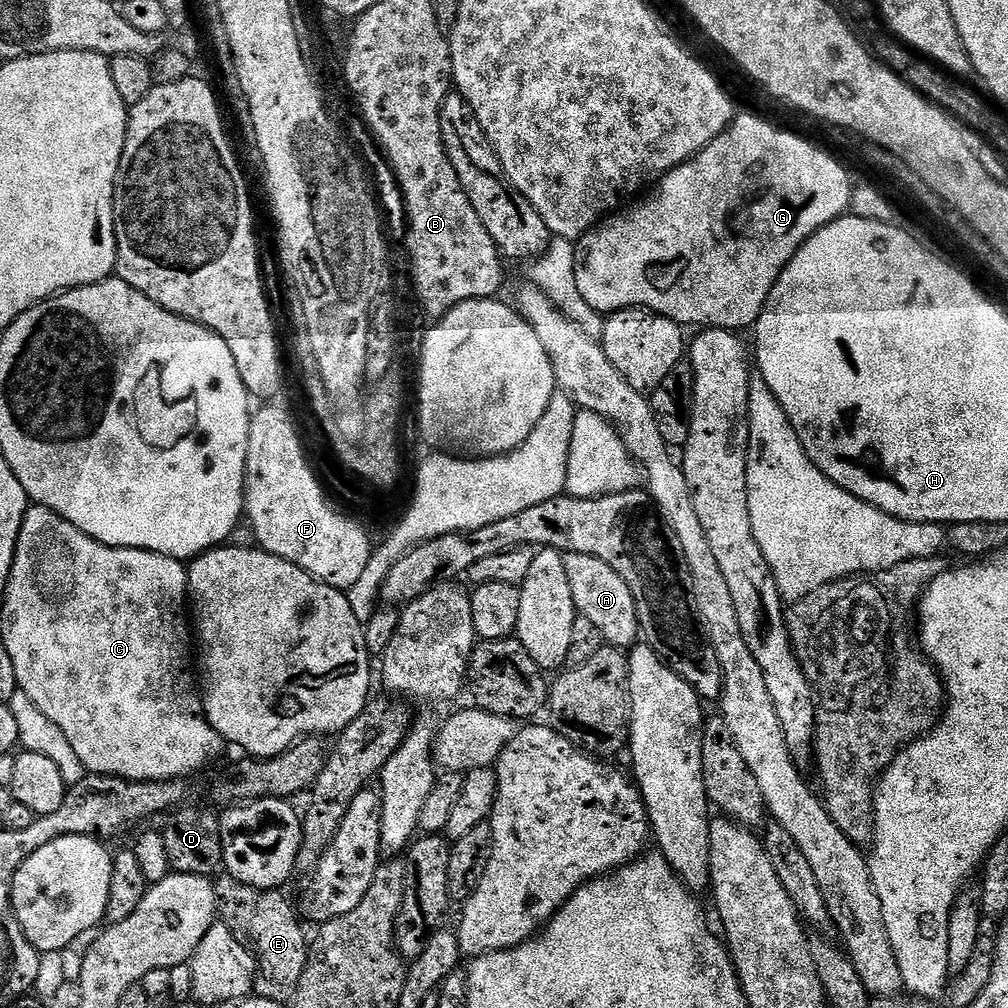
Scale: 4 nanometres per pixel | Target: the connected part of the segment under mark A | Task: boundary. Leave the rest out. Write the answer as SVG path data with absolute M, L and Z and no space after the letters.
M577 552L564 553L566 579L570 582L570 594L574 594L574 606L577 613L590 621L601 631L605 645L612 645L621 650L631 650L641 639L640 619L634 602L634 594L630 594L630 586L602 558L594 558L590 554Z

